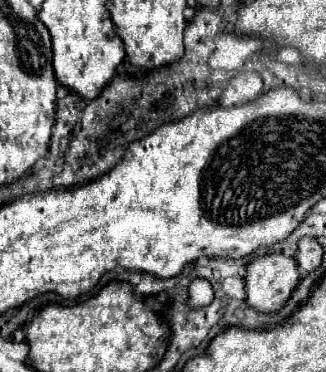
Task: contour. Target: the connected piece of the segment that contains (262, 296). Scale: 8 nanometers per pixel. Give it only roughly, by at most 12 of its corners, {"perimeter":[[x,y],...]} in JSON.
{"perimeter":[[258,256],[244,282],[248,306],[276,314],[298,288],[298,264]]}

